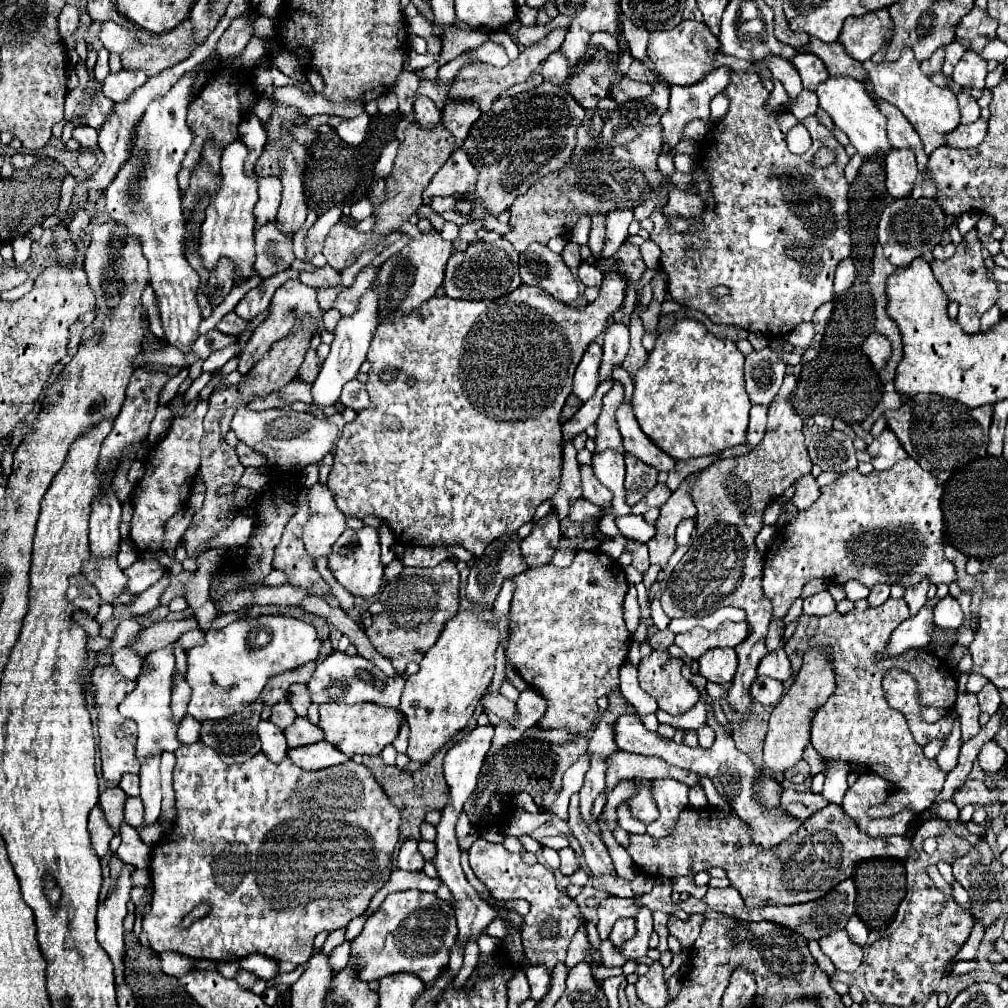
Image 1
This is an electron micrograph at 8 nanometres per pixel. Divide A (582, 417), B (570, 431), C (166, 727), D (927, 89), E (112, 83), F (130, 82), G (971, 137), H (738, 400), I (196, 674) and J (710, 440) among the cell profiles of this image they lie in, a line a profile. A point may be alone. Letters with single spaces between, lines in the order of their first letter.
A B
C
D
E F
G
H J
I

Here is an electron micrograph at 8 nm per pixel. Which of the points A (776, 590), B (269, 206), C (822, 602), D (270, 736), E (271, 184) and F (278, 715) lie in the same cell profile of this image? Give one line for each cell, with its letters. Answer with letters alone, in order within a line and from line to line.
A
B E
C
D
F

